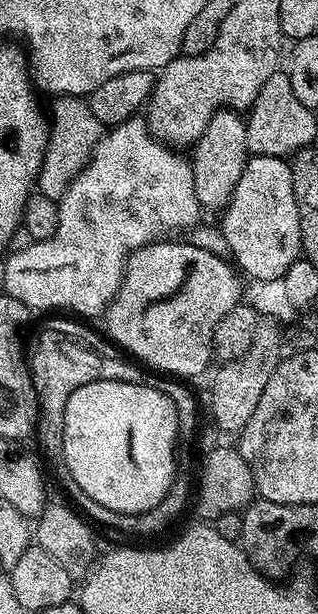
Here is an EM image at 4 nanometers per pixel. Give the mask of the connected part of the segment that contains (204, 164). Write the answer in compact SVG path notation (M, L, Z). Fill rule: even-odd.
M223 110L212 114L208 126L204 126L204 134L192 146L191 164L196 182L197 198L207 213L221 213L228 206L232 194L236 190L236 182L240 182L240 174L244 174L244 166L251 155L248 150L248 130L243 113L238 110Z

